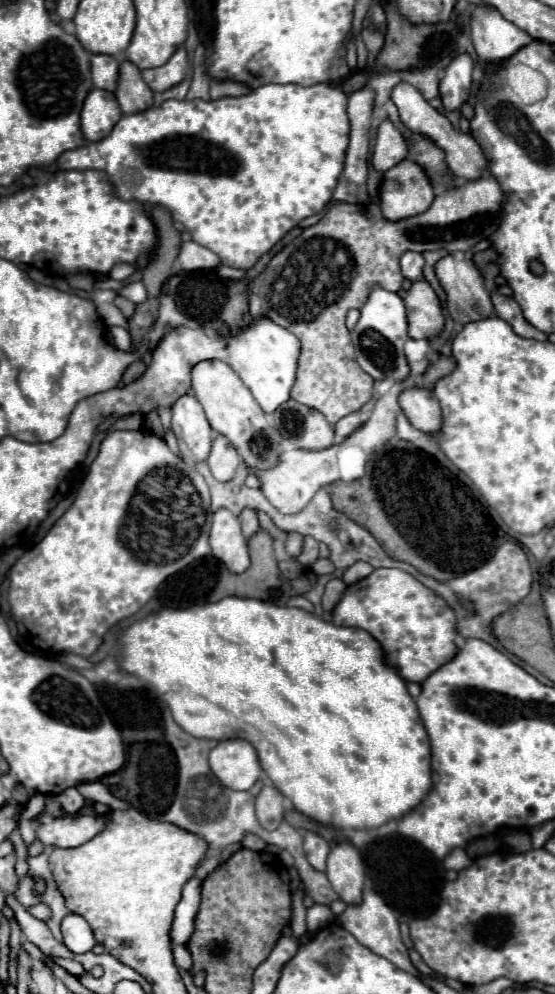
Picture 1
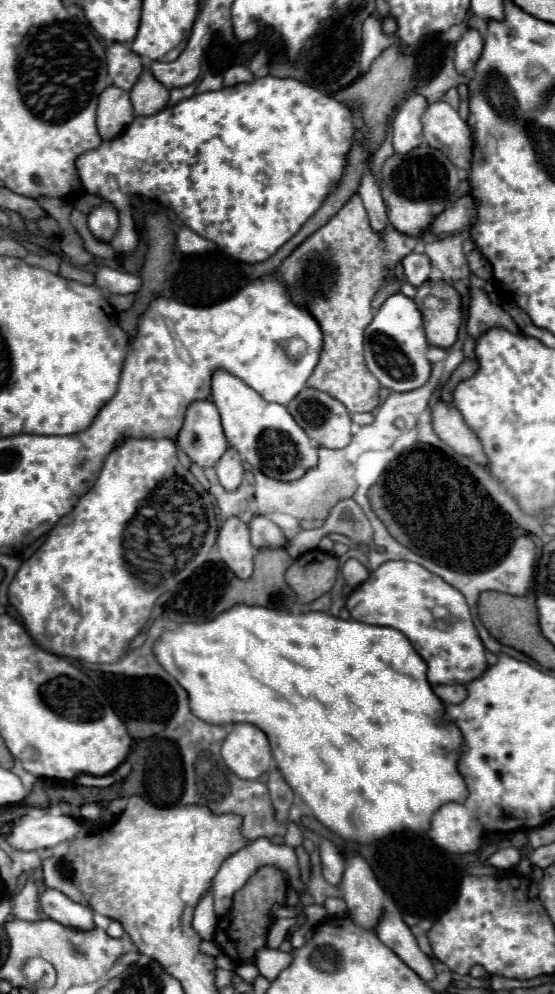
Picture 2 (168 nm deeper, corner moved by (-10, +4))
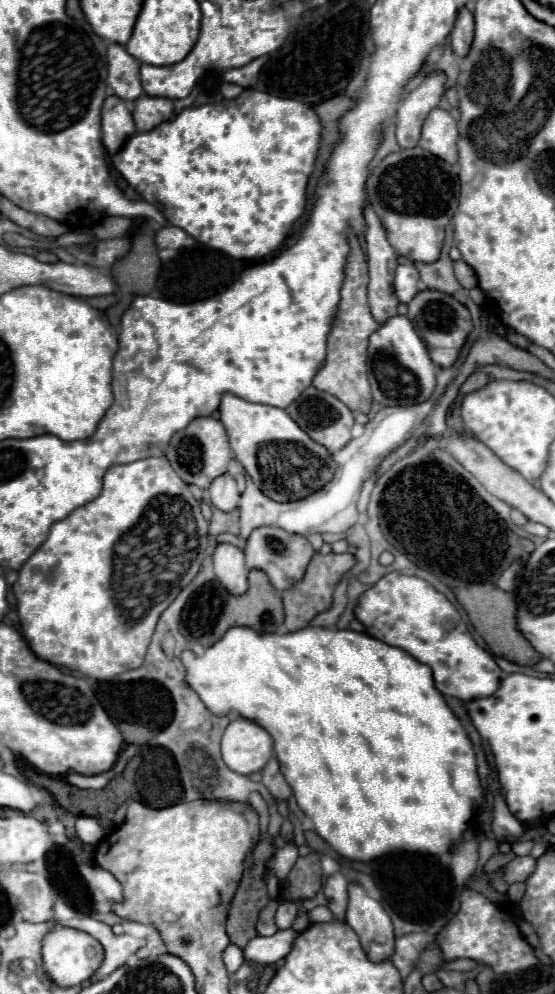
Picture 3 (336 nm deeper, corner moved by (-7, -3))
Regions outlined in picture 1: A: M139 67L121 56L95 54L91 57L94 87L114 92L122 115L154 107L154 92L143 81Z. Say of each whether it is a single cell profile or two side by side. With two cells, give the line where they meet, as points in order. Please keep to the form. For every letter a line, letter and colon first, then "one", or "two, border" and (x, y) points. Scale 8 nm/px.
A: two, border (121, 58), (118, 75), (114, 91)

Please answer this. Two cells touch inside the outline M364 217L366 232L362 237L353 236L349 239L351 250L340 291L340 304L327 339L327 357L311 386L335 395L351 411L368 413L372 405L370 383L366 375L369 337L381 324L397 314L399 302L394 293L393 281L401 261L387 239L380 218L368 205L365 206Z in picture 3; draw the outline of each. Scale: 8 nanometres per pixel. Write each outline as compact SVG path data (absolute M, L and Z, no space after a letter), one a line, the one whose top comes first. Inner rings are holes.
M366 205L364 210L365 223L367 223L367 229L362 234L362 243L364 243L364 250L367 258L367 265L369 268L369 282L367 288L368 305L370 306L370 312L374 317L374 320L379 324L384 324L388 319L397 314L398 299L394 293L393 281L400 260L398 260L398 254L394 250L394 247L390 245L385 228L382 226L380 218L370 206Z
M350 237L349 242L351 250L347 257L344 281L340 291L340 304L327 339L327 357L323 367L316 373L311 386L316 387L319 391L335 395L351 411L368 413L370 405L372 405L370 383L368 383L368 375L366 375L369 337L381 324L374 320L368 305L369 268L362 237Z

